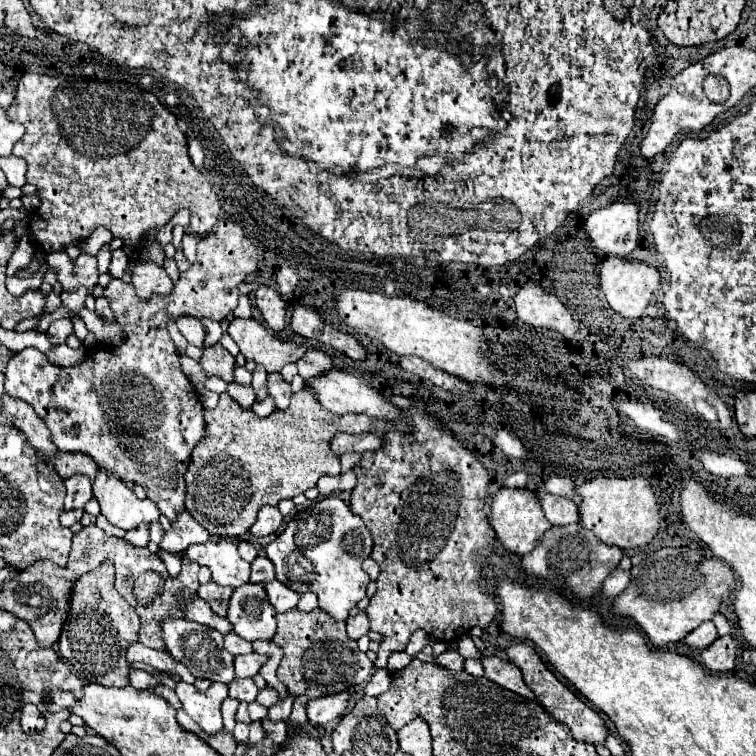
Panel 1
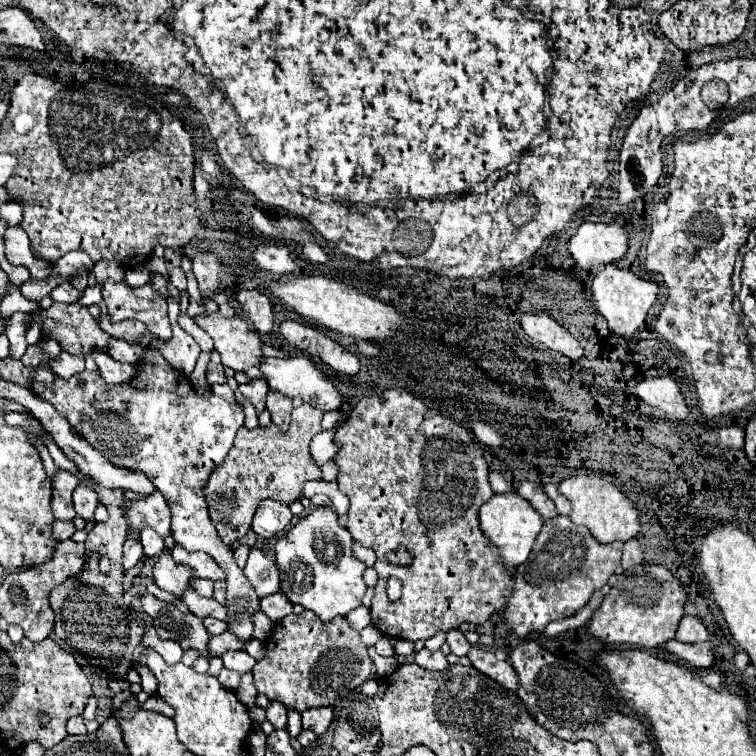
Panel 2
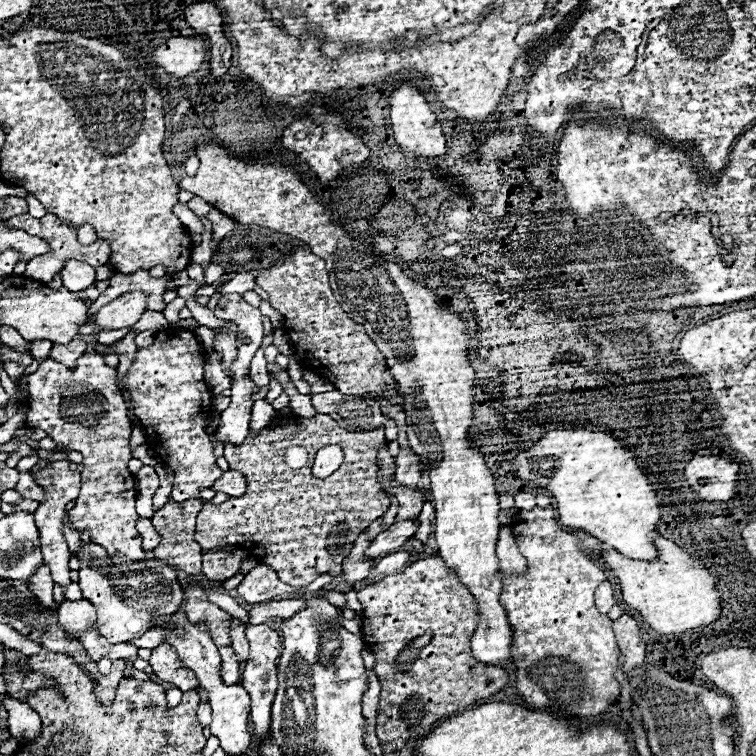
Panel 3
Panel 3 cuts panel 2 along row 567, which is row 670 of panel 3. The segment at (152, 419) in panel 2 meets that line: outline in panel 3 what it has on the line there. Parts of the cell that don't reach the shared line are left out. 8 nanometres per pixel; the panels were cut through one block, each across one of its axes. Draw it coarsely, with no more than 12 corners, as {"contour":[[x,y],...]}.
{"contour":[[222,646],[222,680],[236,684],[238,656],[230,646]]}

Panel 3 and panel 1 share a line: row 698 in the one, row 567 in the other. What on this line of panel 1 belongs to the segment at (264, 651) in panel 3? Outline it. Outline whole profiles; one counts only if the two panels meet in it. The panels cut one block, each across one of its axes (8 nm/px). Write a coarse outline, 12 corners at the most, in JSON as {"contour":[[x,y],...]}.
{"contour":[[266,556],[252,562],[250,582],[272,582],[274,566]]}

